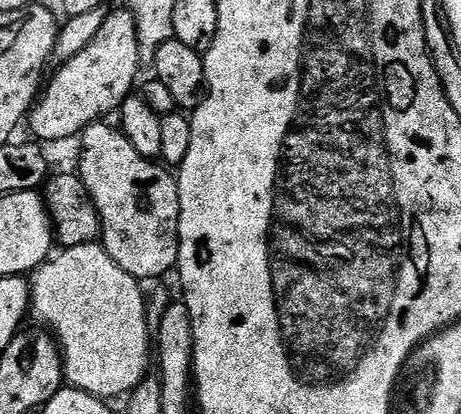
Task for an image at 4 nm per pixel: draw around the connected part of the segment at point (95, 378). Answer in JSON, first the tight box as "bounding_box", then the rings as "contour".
{"bounding_box":[30,243,153,398],"contour":[[[102,243],[82,244],[81,246],[73,246],[72,248],[62,249],[50,262],[42,264],[40,268],[35,269],[30,277],[31,303],[30,315],[35,315],[36,325],[42,326],[50,331],[55,337],[59,351],[63,354],[63,374],[66,383],[73,388],[80,388],[83,392],[88,392],[100,398],[112,398],[111,396],[123,396],[134,392],[135,388],[142,382],[144,378],[152,371],[153,368],[153,332],[147,327],[147,301],[145,292],[142,292],[140,281],[130,276],[125,270],[121,270],[121,266],[117,266],[117,262],[113,262],[113,258],[103,248]]]}

